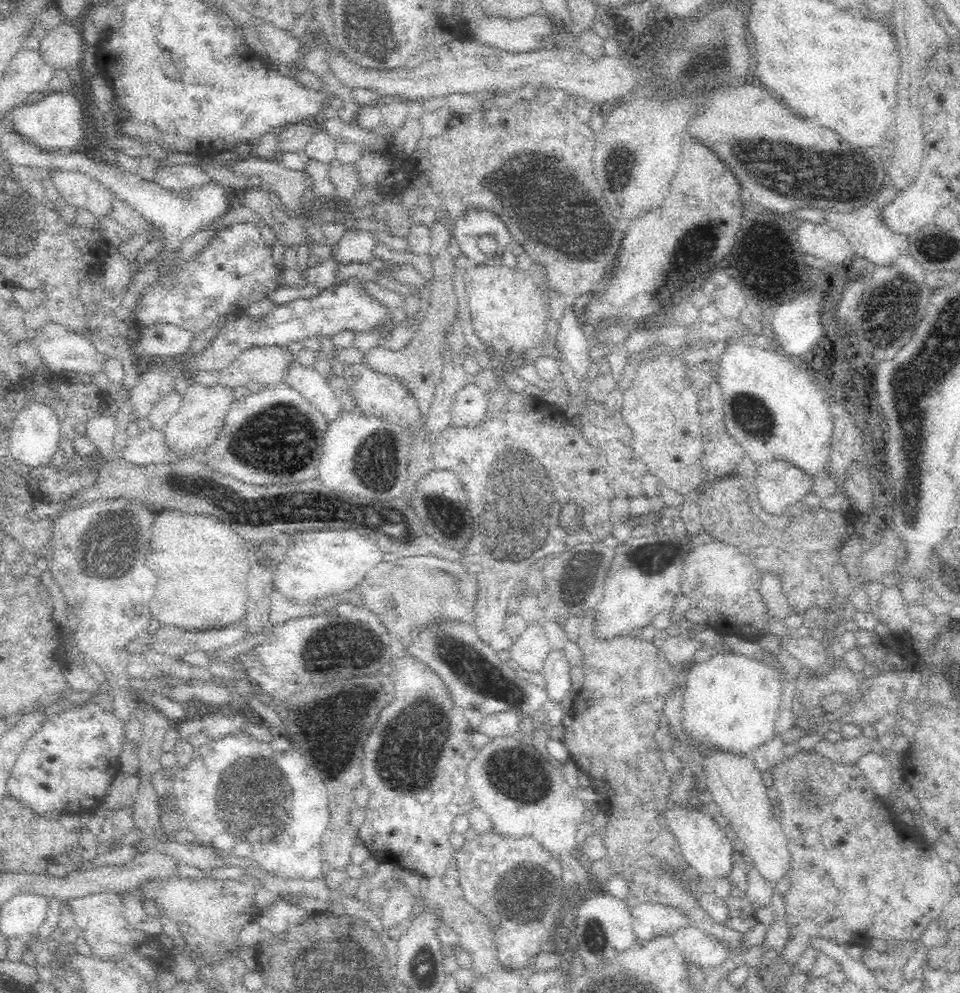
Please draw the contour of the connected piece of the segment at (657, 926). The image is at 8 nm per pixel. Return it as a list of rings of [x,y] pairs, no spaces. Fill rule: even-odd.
[[[640,902],[632,906],[634,932],[638,938],[652,940],[656,936],[670,936],[680,926],[688,924],[686,918],[670,905]]]

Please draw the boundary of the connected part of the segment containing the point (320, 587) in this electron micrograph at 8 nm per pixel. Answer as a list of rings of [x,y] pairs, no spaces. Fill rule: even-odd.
[[[318,530],[294,534],[288,546],[286,558],[274,572],[276,590],[290,600],[312,602],[316,596],[350,590],[364,574],[378,562],[382,562],[382,550],[370,538],[360,536],[356,530]]]

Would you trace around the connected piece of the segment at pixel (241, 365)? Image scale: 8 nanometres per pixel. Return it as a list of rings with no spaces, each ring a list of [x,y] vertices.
[[[256,346],[244,350],[229,366],[224,368],[224,374],[228,376],[226,380],[232,380],[232,384],[236,386],[244,386],[248,382],[266,382],[268,386],[274,386],[272,382],[282,382],[282,374],[284,374],[287,365],[294,358],[285,348],[272,346]]]

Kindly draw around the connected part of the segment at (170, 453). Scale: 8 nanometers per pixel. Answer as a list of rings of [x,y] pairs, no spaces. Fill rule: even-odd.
[[[146,430],[128,440],[124,458],[132,464],[152,464],[152,462],[176,462],[174,450],[166,444],[160,430]]]

